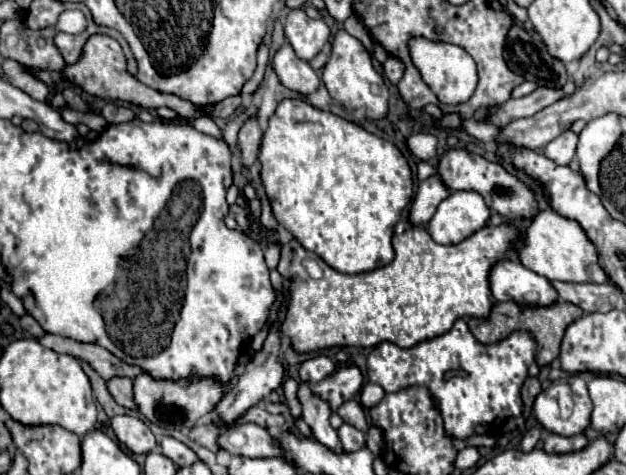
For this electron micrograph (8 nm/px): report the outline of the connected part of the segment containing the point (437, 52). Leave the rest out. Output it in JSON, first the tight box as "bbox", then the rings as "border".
{"bbox":[409,37,477,103],"border":[[[415,37],[409,43],[409,53],[411,53],[413,65],[419,69],[423,81],[431,87],[431,91],[437,95],[437,99],[441,103],[463,103],[473,95],[473,91],[477,87],[475,61],[459,45],[451,45],[451,43],[443,43],[443,41],[431,41],[425,37]]]}

